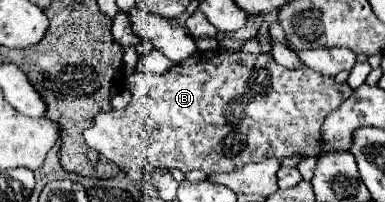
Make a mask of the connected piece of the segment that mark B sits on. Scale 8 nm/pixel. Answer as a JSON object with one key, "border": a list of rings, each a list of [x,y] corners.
{"border":[[[226,49],[198,51],[164,73],[136,71],[126,79],[126,87],[132,93],[130,105],[96,115],[94,125],[84,131],[84,139],[100,155],[116,163],[130,181],[142,181],[148,167],[174,167],[182,173],[198,169],[212,175],[232,173],[266,157],[316,157],[324,117],[348,97],[344,85],[336,85],[332,77],[308,67],[292,71],[278,65],[270,55],[234,53]]]}

